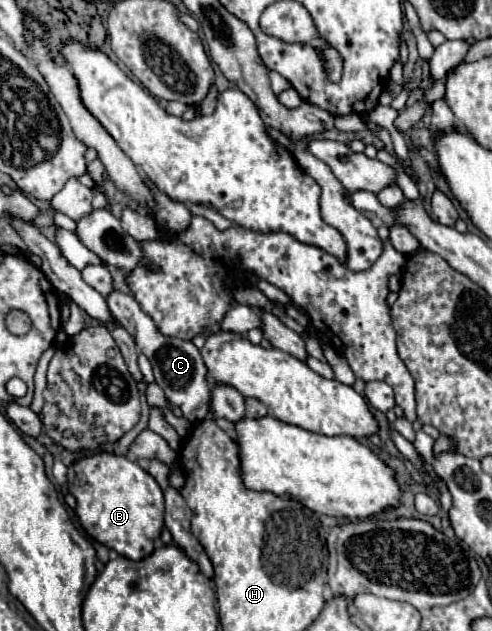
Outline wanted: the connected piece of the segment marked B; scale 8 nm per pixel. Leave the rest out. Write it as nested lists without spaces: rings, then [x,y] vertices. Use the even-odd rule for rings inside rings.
[[[98,453],[76,461],[68,471],[68,483],[70,483],[70,493],[76,497],[78,503],[76,505],[78,521],[92,539],[132,561],[140,561],[154,551],[154,541],[160,537],[164,527],[164,497],[154,477],[148,475],[144,469],[140,469],[136,461],[112,453]]]

